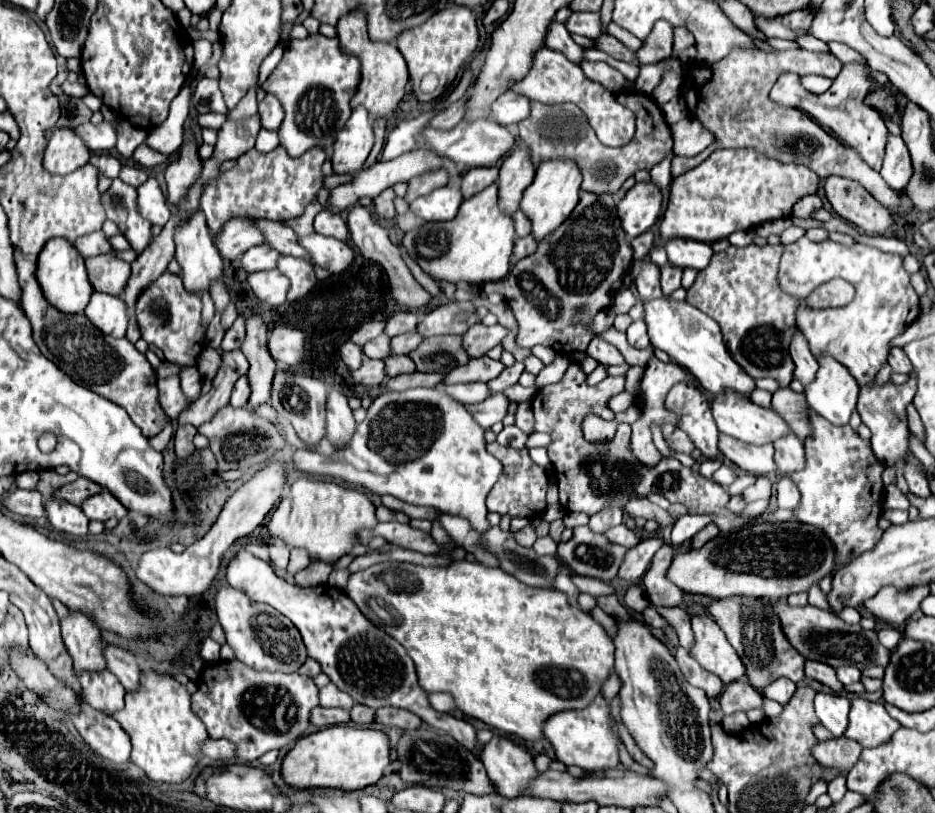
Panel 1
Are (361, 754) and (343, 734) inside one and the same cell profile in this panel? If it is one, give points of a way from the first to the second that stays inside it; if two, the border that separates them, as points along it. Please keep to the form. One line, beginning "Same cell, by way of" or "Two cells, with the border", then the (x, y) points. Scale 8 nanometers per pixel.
Same cell, by way of (348, 742)

